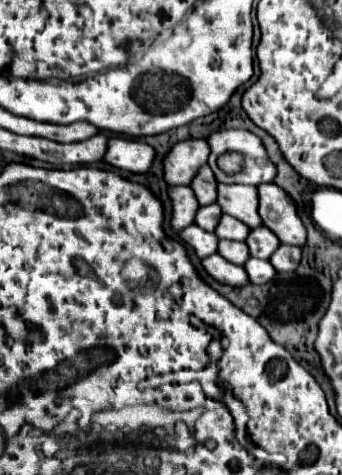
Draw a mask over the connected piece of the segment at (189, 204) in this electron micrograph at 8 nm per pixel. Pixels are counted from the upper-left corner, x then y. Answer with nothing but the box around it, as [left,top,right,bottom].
[169,187,199,231]

